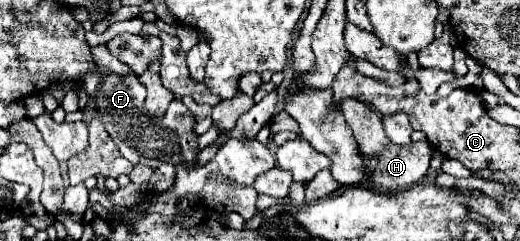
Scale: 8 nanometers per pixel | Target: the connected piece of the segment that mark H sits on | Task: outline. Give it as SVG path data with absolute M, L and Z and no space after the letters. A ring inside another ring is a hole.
M343 100L337 106L343 112L345 122L353 130L353 136L357 140L359 150L365 152L363 166L367 172L367 180L371 180L375 184L375 188L379 188L385 194L397 194L409 186L419 184L427 176L429 162L431 162L431 150L433 150L433 148L427 150L427 146L429 146L427 140L413 142L409 146L397 146L385 136L383 122L373 108L365 106L363 102L357 102L357 100Z

